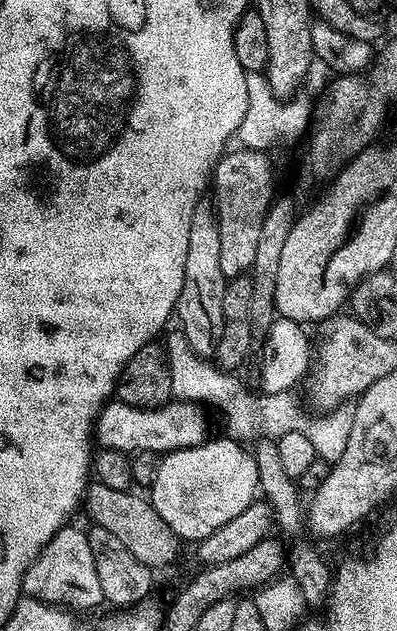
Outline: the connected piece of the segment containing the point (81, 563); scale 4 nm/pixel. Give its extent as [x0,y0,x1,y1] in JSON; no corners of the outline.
[22,527,103,611]

